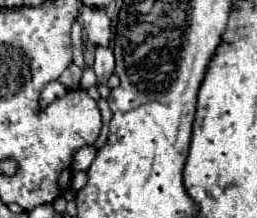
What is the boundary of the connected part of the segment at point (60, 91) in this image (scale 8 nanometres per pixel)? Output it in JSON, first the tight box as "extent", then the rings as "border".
{"extent":[40,81,68,105],"border":[[[52,81],[52,83],[48,83],[46,87],[44,87],[44,91],[42,91],[42,97],[40,97],[40,105],[46,105],[46,103],[52,103],[54,99],[58,99],[58,97],[64,97],[68,91],[66,91],[66,87],[60,83],[60,81]]]}

